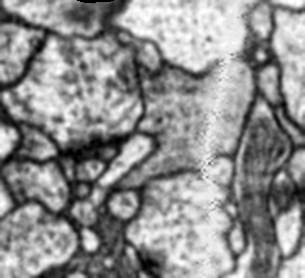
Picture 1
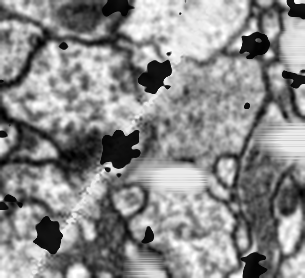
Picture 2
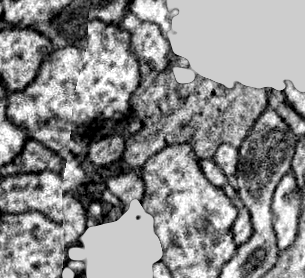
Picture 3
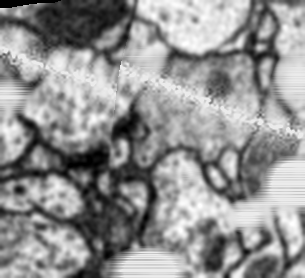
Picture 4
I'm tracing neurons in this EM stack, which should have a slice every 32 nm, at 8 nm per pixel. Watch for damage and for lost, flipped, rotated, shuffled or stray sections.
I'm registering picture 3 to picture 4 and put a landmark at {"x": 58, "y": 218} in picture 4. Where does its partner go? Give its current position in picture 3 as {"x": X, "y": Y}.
{"x": 53, "y": 218}

